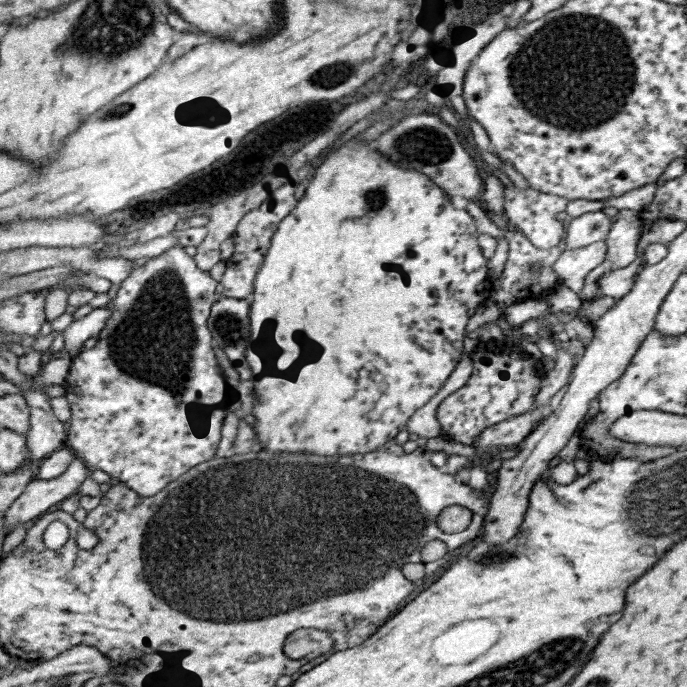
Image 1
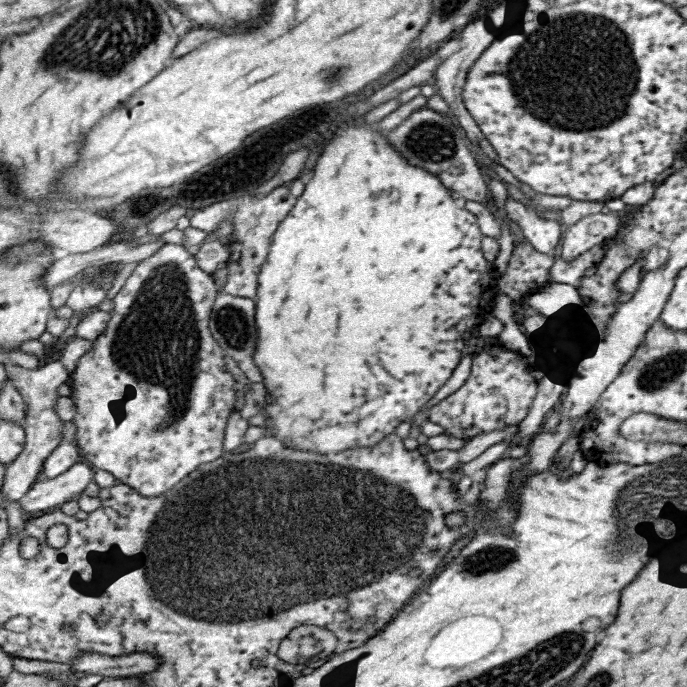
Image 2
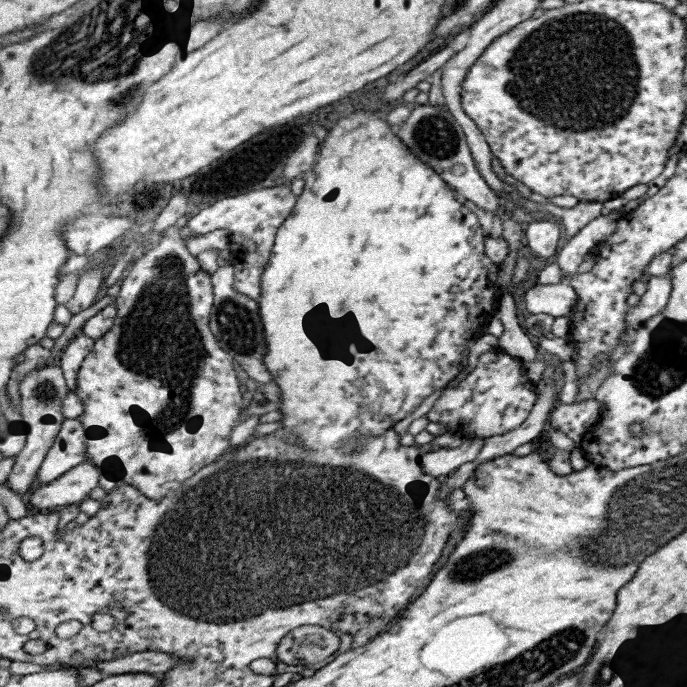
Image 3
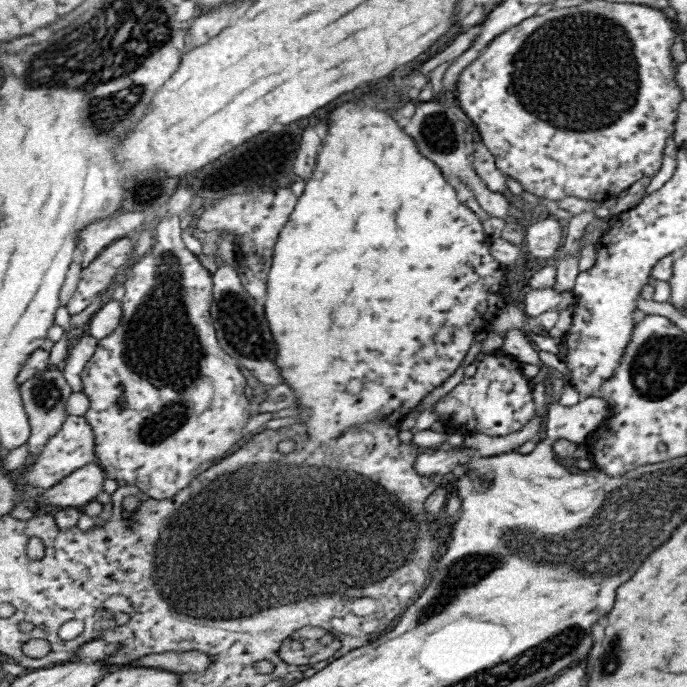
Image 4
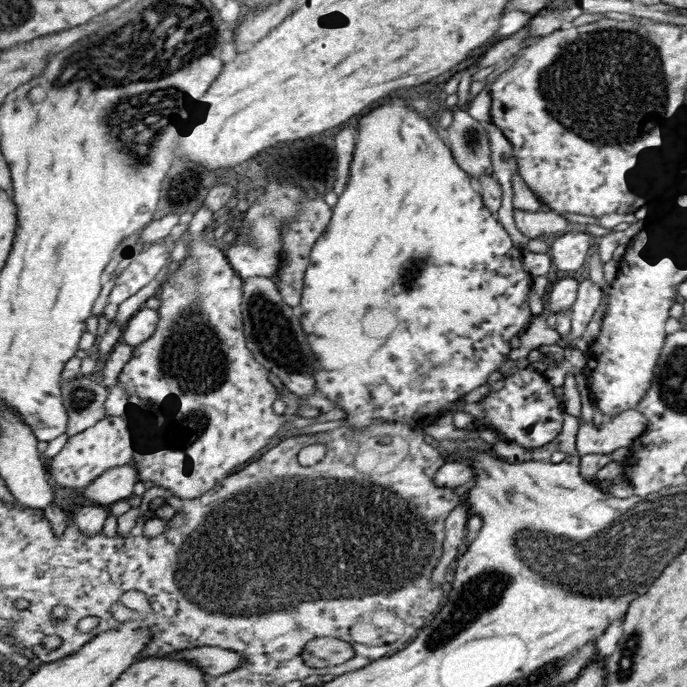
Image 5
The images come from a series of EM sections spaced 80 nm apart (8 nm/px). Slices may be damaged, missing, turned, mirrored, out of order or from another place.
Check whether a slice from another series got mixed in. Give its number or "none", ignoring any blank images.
none

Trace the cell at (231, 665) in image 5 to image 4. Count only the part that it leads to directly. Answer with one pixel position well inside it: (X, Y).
(179, 662)

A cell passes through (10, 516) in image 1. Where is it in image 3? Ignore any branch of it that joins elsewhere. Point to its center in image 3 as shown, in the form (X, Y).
(75, 487)

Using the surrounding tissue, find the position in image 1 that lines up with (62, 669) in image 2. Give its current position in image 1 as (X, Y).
(62, 669)

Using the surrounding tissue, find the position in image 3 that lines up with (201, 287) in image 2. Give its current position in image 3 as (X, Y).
(201, 287)

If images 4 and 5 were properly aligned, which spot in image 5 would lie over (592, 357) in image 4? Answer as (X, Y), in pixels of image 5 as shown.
(619, 371)

